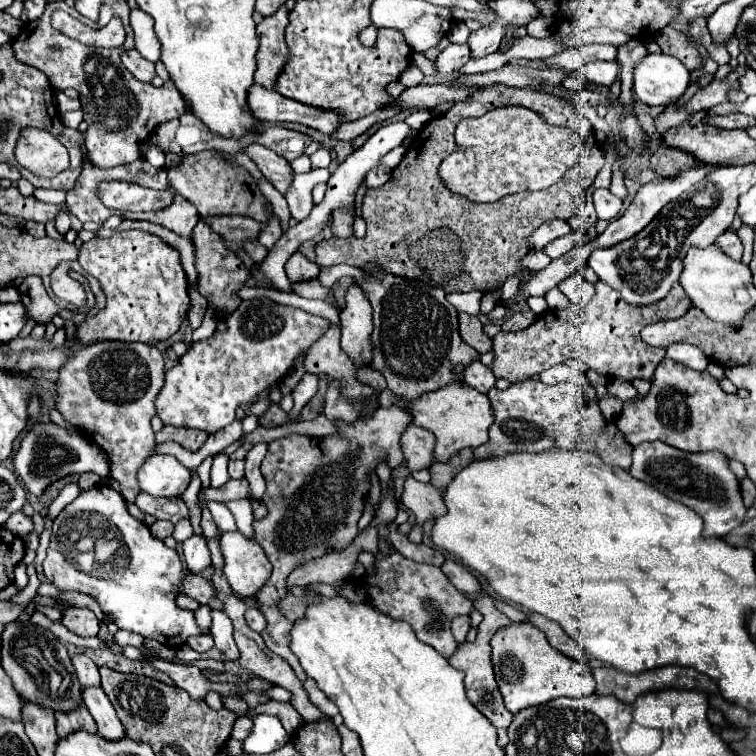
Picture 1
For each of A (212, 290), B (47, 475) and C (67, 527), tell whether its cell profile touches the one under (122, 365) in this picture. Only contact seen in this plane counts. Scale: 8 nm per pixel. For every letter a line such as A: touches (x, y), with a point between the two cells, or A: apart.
A: apart
B: touches (98, 445)
C: touches (123, 498)

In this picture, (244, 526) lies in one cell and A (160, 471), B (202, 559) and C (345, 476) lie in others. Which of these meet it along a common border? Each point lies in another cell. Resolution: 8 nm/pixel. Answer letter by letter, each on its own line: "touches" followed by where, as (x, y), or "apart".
A: apart
B: apart
C: touches (253, 530)

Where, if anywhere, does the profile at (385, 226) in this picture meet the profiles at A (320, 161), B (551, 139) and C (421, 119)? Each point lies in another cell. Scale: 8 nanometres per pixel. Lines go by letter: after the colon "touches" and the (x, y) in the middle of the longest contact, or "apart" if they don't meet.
A: apart
B: touches (514, 192)
C: touches (424, 124)

